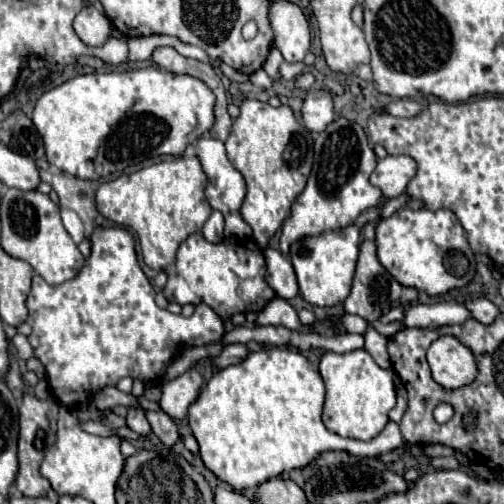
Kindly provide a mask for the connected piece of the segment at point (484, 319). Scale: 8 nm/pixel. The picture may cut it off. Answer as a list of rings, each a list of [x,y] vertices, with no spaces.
[[[477,298],[477,300],[471,300],[467,304],[467,308],[471,310],[473,318],[479,320],[481,324],[493,324],[495,322],[495,316],[499,316],[499,308],[489,302],[487,298]]]

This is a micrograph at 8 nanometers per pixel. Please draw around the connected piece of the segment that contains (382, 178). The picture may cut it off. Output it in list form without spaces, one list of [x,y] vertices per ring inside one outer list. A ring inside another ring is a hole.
[[[387,156],[385,160],[377,162],[377,168],[369,180],[389,200],[389,198],[397,198],[399,194],[405,192],[405,186],[415,176],[415,172],[417,172],[417,164],[413,158]]]

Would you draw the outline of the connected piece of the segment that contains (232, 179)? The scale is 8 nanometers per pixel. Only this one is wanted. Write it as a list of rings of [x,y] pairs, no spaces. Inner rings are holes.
[[[201,136],[197,140],[197,156],[201,160],[201,166],[209,178],[207,182],[207,188],[205,188],[205,196],[211,204],[213,210],[219,210],[223,212],[225,216],[225,236],[239,236],[239,238],[249,238],[251,236],[251,228],[247,222],[243,222],[241,218],[241,204],[243,204],[243,198],[245,198],[245,180],[241,176],[239,170],[233,168],[233,164],[227,160],[227,152],[225,152],[225,144],[221,140],[215,140],[211,136]]]

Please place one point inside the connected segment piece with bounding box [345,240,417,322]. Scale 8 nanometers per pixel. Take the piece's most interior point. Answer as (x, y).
(373, 287)

